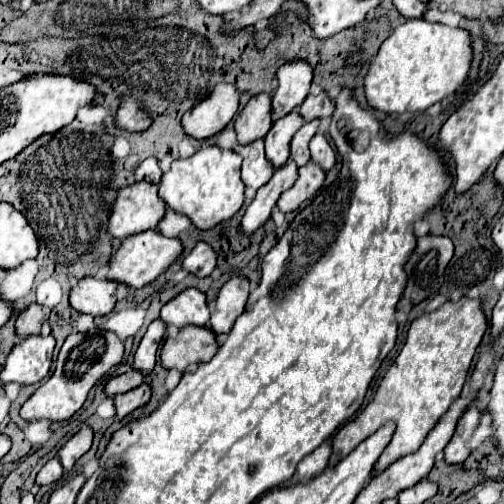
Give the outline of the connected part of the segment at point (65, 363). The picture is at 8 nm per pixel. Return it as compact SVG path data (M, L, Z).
M90 330L86 334L70 334L66 342L62 344L58 358L56 358L56 368L40 384L40 388L24 402L20 408L22 420L34 422L34 420L52 420L52 422L64 422L72 414L76 414L82 404L88 398L90 388L112 368L122 360L124 354L124 344L118 340L114 332L102 332L102 330Z

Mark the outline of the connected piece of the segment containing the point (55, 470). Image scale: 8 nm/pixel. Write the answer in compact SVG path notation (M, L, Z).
M52 458L52 460L48 460L48 462L42 466L42 470L38 472L36 484L38 484L38 486L48 486L48 484L60 480L60 476L62 476L62 466L60 466L60 462L58 462L56 458Z

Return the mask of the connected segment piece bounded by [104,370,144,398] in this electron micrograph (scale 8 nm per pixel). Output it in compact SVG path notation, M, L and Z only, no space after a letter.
M128 370L126 374L120 374L120 376L114 376L106 382L104 386L104 394L108 398L114 398L116 394L124 394L136 386L140 386L144 382L144 376L142 372L134 372L134 370Z

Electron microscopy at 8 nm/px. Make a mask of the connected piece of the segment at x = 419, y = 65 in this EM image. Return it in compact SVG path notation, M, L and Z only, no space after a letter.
M406 20L380 46L364 76L368 106L388 116L422 112L454 94L466 80L472 62L470 36L462 28L448 28L426 20Z

